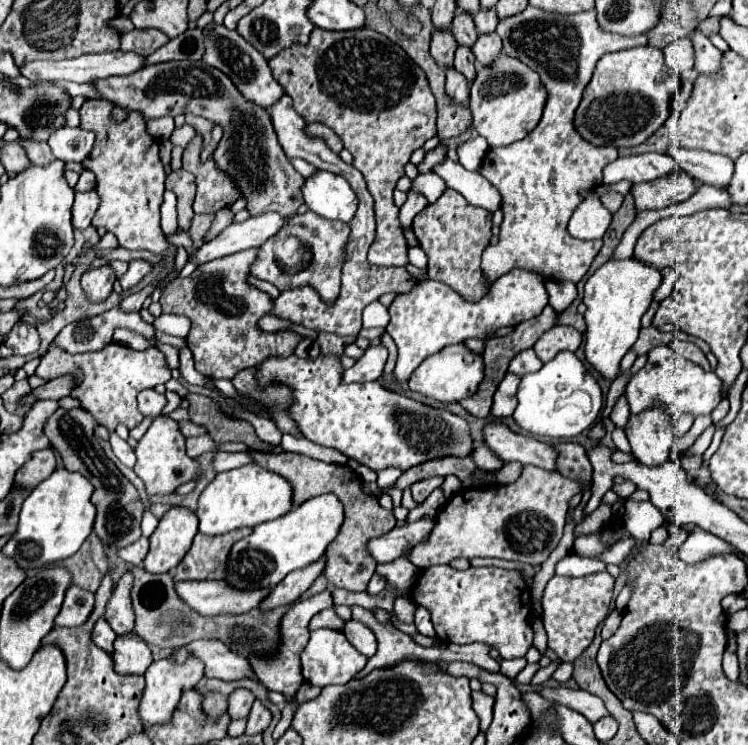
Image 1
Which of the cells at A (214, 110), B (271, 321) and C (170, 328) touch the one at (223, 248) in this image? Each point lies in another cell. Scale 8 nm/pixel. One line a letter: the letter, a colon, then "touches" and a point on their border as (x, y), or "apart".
A: touches (269, 212)
B: apart
C: apart

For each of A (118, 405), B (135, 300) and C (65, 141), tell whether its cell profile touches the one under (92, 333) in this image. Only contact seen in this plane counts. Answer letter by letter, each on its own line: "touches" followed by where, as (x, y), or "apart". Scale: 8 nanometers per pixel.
A: touches (81, 352)
B: touches (126, 311)
C: apart

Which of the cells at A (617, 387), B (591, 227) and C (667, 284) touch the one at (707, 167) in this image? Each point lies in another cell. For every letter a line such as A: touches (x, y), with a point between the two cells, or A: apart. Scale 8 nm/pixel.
A: apart
B: apart
C: apart

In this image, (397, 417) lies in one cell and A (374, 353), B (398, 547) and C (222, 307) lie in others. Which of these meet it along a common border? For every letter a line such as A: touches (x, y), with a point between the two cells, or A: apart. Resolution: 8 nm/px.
A: touches (354, 382)
B: apart
C: touches (275, 356)

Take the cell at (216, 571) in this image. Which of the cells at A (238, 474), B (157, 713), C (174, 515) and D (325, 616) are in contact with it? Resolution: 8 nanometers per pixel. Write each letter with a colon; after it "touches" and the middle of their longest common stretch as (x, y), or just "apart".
A: touches (224, 533)
B: apart
C: touches (185, 552)
D: apart

